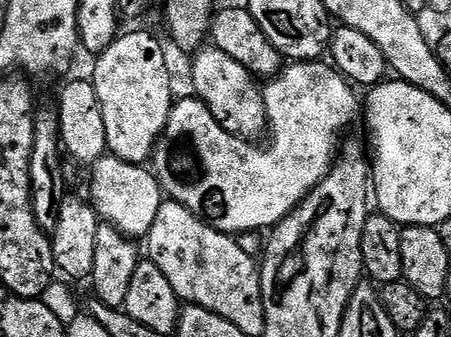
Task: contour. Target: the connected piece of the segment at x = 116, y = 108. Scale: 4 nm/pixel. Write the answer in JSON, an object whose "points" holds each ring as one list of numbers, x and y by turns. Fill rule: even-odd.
{"points":[[128,32,125,36,124,33,117,35,114,43,95,60,96,69,90,73,90,79,94,90,98,90,98,106,102,106,102,118,106,121,108,152,131,164,143,165,151,157,174,103,172,76,168,73,164,48,148,32]]}

